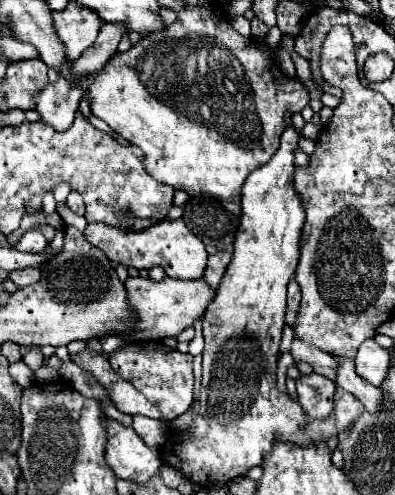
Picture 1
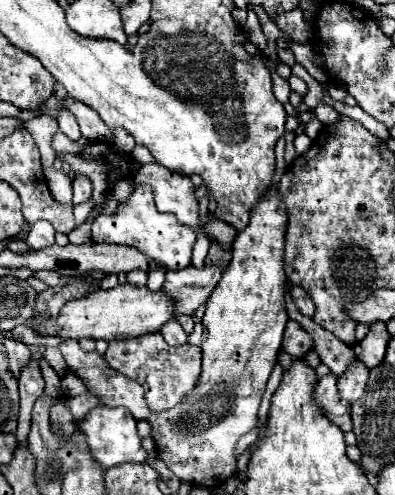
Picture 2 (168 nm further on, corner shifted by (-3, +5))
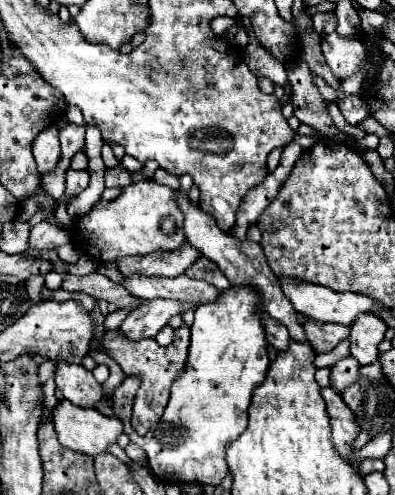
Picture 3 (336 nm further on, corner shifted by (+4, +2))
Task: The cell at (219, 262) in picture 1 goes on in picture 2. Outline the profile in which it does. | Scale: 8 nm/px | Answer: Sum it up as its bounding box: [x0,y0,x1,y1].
[164,266,222,314]

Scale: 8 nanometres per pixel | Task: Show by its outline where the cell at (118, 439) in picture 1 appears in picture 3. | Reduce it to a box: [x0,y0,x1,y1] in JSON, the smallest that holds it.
[53,399,123,457]

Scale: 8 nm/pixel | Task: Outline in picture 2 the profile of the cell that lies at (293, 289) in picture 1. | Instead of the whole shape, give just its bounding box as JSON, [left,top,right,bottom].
[290,284,314,316]

